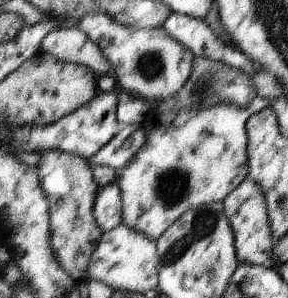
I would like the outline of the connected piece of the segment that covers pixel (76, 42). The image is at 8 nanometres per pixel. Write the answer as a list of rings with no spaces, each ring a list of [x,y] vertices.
[[[77,27],[53,30],[43,39],[41,51],[67,64],[89,67],[98,78],[113,73],[112,64],[107,56],[103,55],[98,46]]]

